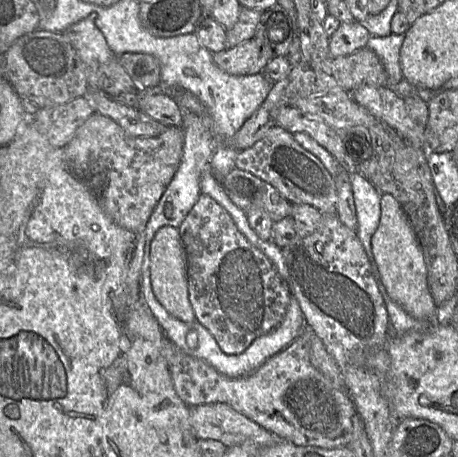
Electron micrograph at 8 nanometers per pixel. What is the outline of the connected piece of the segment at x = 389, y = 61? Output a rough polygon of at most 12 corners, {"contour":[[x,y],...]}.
{"contour":[[405,34],[370,36],[366,47],[379,57],[387,87],[403,78],[400,51]]}

